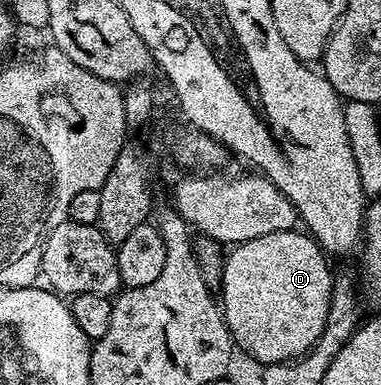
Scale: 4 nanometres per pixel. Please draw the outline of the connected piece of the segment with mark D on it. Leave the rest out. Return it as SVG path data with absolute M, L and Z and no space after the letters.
M301 229L272 231L263 237L236 244L226 254L219 288L219 303L234 344L240 350L242 347L251 358L258 359L261 365L287 363L304 357L323 333L327 321L335 282L328 262L330 260L317 240Z

